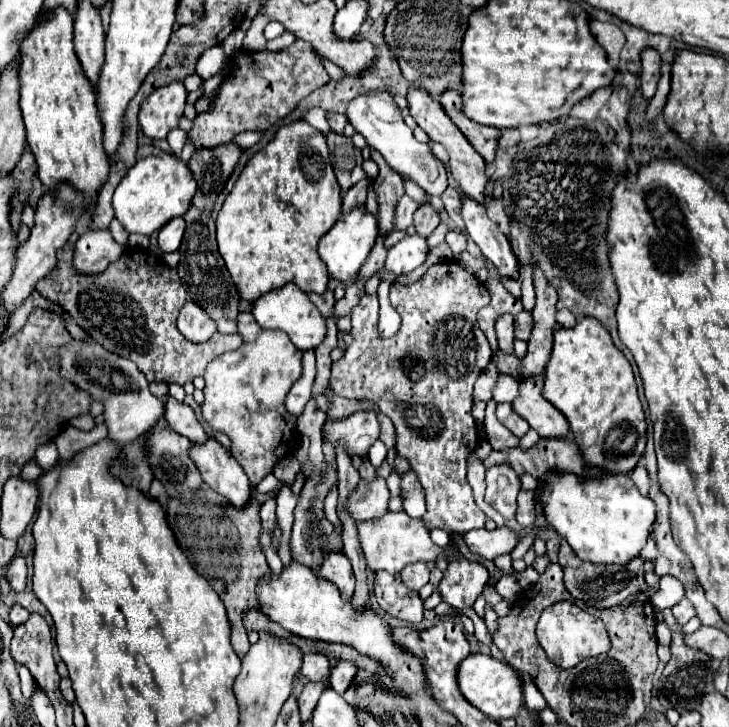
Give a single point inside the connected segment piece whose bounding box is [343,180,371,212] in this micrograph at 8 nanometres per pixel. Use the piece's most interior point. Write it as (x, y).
(356, 196)

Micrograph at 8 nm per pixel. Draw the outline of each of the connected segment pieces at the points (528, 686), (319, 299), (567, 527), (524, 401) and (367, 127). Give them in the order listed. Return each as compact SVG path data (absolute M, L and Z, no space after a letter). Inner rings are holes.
M519 674L519 678L521 678L521 684L523 684L523 704L525 704L529 710L543 710L543 708L547 708L545 698L543 698L541 692L537 690L537 686L535 686L533 680L529 678L529 674Z
M327 290L325 294L317 296L317 294L309 294L311 302L319 308L321 316L323 318L331 318L333 316L333 306L335 306L335 296L333 296L333 290Z
M549 472L545 478L541 502L545 504L543 512L547 516L547 522L555 528L555 532L559 536L567 538L573 552L581 560L587 560L593 564L621 564L621 566L629 564L643 550L643 546L649 538L649 532L651 532L651 526L657 518L653 500L647 496L641 496L637 486L633 484L633 480L627 474L591 480L591 478L581 478L575 474L551 474Z
M543 374L529 376L519 382L519 396L513 400L513 410L529 422L533 430L539 432L541 438L565 438L569 432L569 424L557 408L553 408L541 396Z
M373 92L353 98L347 104L347 122L365 138L369 148L377 150L387 164L401 176L415 180L429 196L441 196L447 188L447 172L441 166L439 158L431 152L427 144L415 140L413 130L403 122L401 108L393 102L389 92Z

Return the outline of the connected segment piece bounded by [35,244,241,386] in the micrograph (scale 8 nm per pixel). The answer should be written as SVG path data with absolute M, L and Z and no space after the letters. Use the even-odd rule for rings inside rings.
M65 244L57 252L57 268L49 276L39 280L35 290L43 298L57 302L93 340L97 340L109 352L135 362L137 368L145 374L147 382L165 382L165 384L181 384L183 386L185 382L191 382L193 378L203 376L207 364L213 358L241 346L241 338L235 334L225 336L225 334L215 332L209 338L209 344L207 342L193 344L181 336L181 332L177 330L177 312L179 312L181 304L185 304L187 292L181 286L177 272L173 268L169 268L165 262L163 262L163 272L159 270L161 266L151 266L151 270L149 270L147 262L137 262L135 258L131 260L131 254L125 252L123 254L123 272L121 272L121 260L117 260L117 262L109 264L109 268L103 274L97 274L97 276L73 274L71 262L73 262L73 246Z

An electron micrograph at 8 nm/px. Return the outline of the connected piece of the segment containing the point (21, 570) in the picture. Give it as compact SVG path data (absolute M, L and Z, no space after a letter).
M15 556L7 566L7 580L15 592L21 592L27 584L27 564L23 556Z

